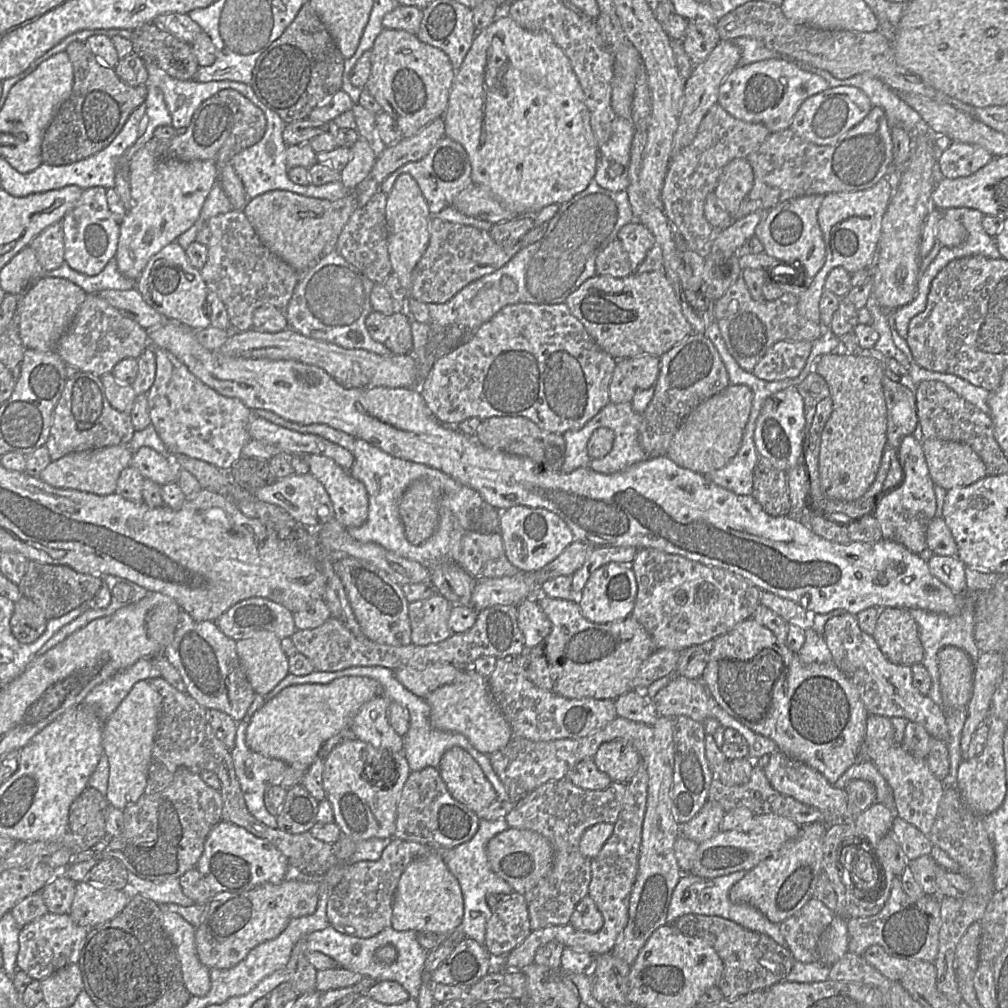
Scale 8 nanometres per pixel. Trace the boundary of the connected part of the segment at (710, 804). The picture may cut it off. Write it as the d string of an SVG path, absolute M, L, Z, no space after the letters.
M707 800L700 811L680 827L680 834L698 844L720 831L725 811L716 801Z

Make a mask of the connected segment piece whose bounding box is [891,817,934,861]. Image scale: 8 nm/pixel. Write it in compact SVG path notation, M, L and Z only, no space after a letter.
M900 817L894 819L891 834L900 844L908 861L931 854L934 845L929 836Z

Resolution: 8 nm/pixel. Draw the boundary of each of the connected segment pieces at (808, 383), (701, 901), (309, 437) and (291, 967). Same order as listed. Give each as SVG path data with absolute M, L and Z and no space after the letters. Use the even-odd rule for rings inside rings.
M816 371L809 372L809 374L797 385L796 388L804 402L804 429L806 439L806 433L812 425L816 406L821 400L830 396L830 390L827 382Z
M736 871L714 878L703 878L691 873L682 874L672 893L666 916L667 923L673 924L676 919L686 914L720 916L749 930L766 934L778 944L785 946L785 939L780 932L780 924L771 922L763 913L749 904L733 903L729 899L729 890L745 874L746 871Z
M253 415L248 432L252 440L259 440L276 446L287 456L321 455L332 458L338 465L349 471L355 461L347 449L321 436L296 432L273 424Z
M302 937L295 944L286 966L289 980L299 995L316 990L317 970L303 955L307 937Z

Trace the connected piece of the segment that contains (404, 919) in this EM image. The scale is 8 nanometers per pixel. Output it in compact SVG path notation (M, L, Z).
M429 851L412 860L403 871L393 899L391 927L396 931L429 931L454 937L460 930L464 905L458 880L449 871L441 853Z

